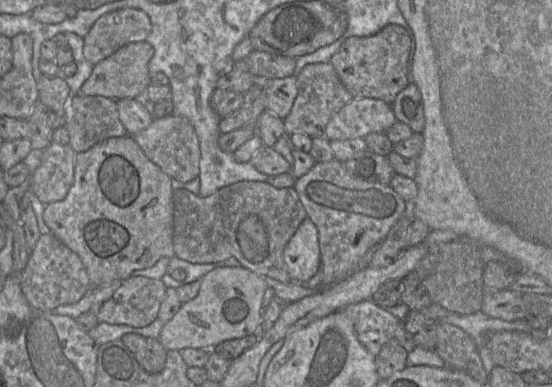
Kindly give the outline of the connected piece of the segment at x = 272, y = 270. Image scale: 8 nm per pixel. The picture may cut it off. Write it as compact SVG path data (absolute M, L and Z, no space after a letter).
M239 181L208 197L175 190L173 252L193 264L216 263L233 257L257 275L288 284L293 280L287 272L283 251L306 217L294 187L276 188L266 181Z

